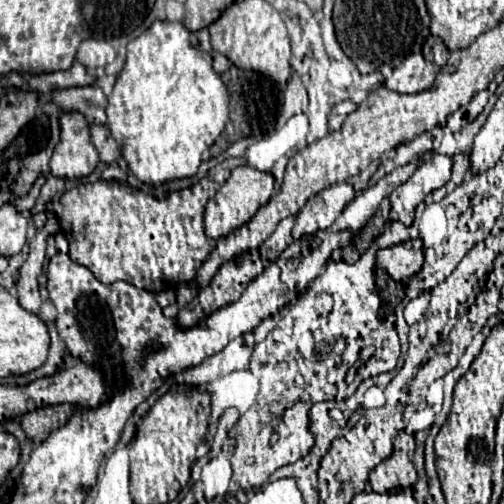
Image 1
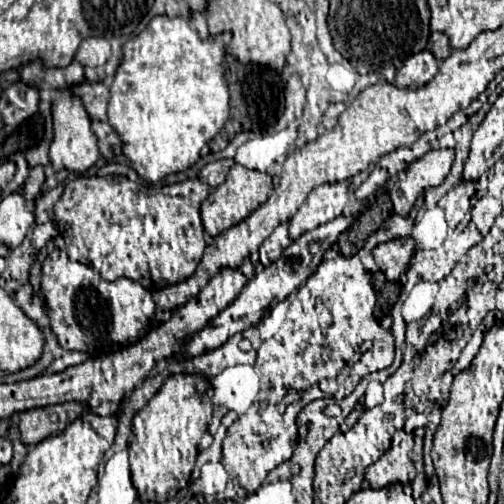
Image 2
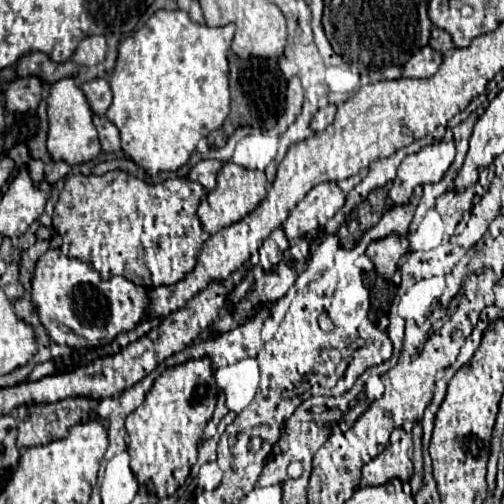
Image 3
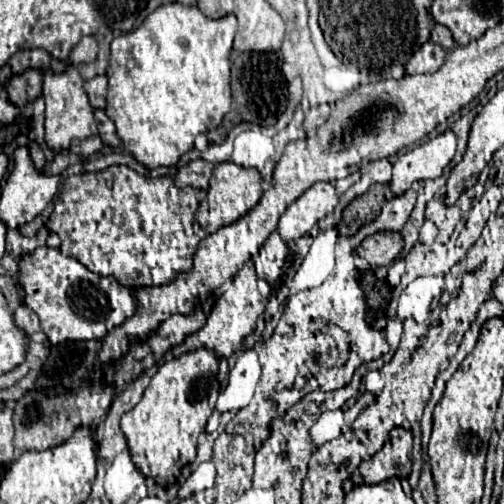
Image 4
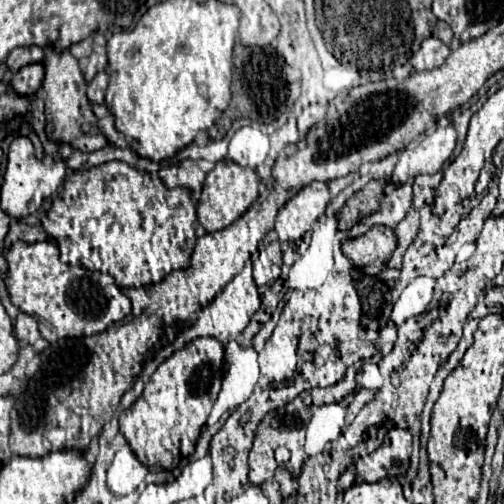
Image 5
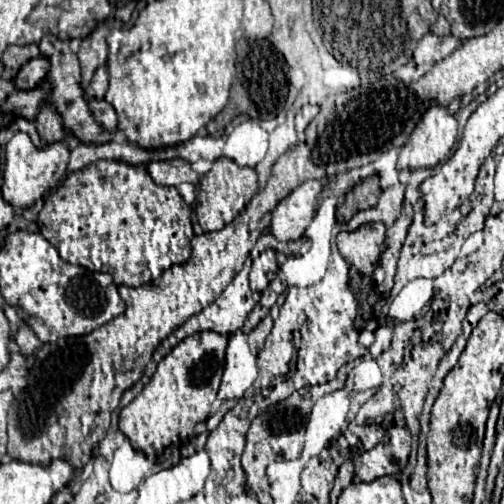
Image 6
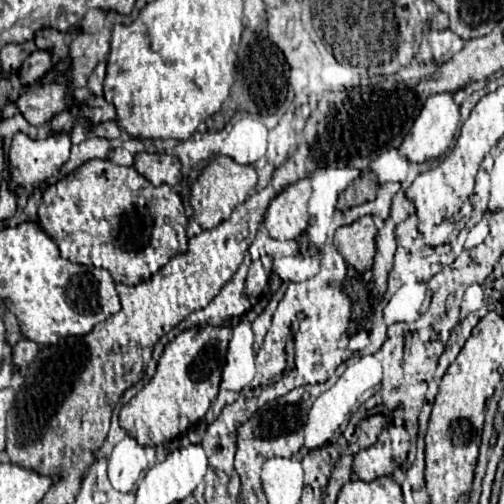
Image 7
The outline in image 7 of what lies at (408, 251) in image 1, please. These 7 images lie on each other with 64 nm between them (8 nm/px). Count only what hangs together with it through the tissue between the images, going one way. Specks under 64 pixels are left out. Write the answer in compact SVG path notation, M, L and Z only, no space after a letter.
M364 216L354 224L336 230L334 246L342 258L360 274L372 268L372 260L376 256L376 232L378 228L370 216Z

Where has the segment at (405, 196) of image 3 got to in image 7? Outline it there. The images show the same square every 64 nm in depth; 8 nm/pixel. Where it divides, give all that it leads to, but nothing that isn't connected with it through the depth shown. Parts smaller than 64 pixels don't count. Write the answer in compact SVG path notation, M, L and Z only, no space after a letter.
M434 94L424 102L424 108L420 110L418 118L414 120L412 130L406 134L402 146L400 146L400 156L404 156L408 162L430 162L440 156L444 156L452 146L454 146L454 134L458 130L460 122L460 112L458 106L454 104L452 94Z

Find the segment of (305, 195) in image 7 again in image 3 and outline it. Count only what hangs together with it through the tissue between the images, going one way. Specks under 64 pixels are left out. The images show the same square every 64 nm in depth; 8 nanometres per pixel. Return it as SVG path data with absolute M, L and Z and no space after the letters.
M326 182L314 186L282 224L286 238L296 240L300 236L316 232L344 206L344 202L346 194L340 190L338 184Z

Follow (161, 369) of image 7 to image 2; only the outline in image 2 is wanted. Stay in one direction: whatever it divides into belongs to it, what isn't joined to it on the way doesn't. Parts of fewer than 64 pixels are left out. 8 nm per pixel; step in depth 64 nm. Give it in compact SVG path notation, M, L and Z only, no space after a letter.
M170 376L164 386L160 388L160 392L134 416L132 420L132 432L134 432L134 438L130 442L130 472L132 472L132 482L134 482L134 488L138 492L138 498L144 500L144 502L166 502L166 500L175 497L177 492L186 486L190 482L192 468L194 468L194 462L196 462L196 456L198 456L198 444L200 444L200 438L204 436L204 432L208 430L208 420L212 418L212 386L206 378L200 378L200 376Z

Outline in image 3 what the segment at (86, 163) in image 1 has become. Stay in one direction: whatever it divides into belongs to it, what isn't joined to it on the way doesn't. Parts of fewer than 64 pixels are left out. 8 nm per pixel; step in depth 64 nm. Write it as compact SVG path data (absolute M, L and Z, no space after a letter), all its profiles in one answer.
M74 78L58 80L48 88L48 118L50 118L50 132L48 132L48 152L54 162L64 160L70 166L84 164L94 160L100 154L100 142L96 128L92 124L92 112L86 102L86 96L78 88Z

